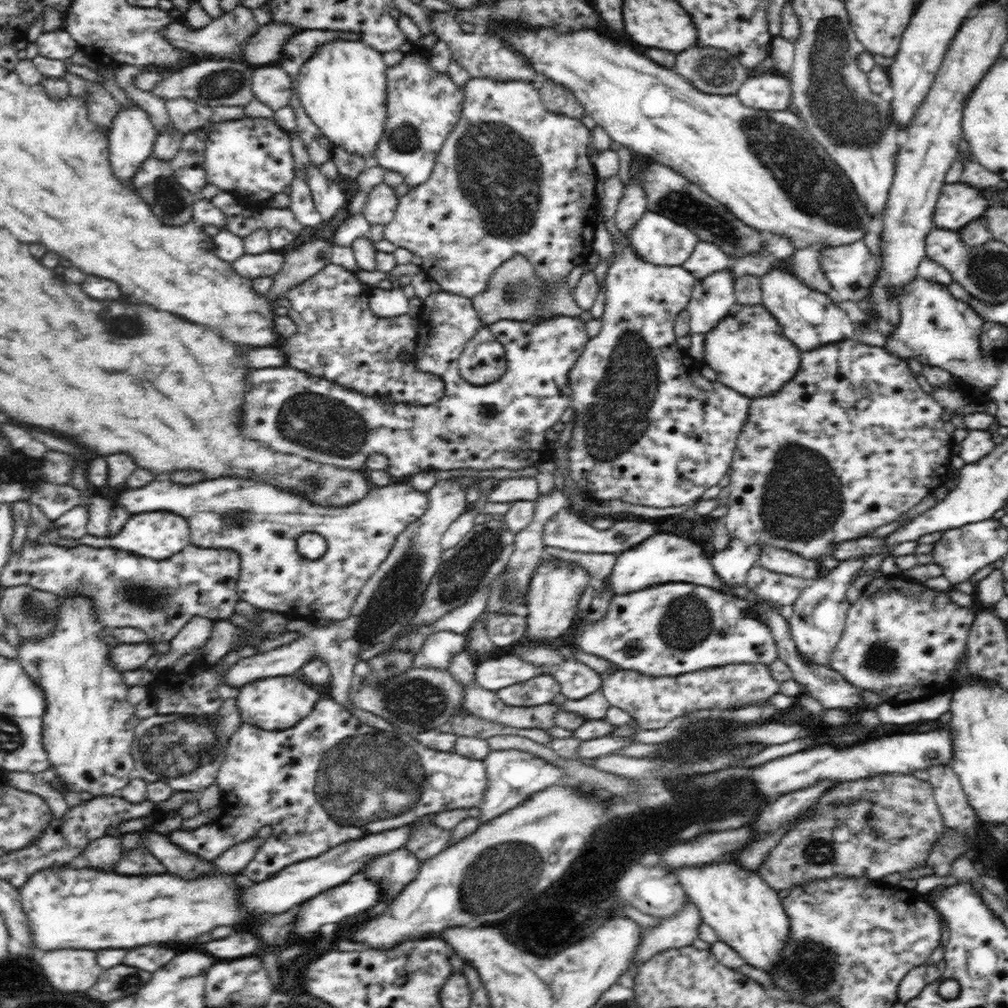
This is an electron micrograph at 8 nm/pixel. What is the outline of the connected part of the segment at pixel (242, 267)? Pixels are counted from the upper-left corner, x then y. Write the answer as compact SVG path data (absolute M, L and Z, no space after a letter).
M266 251L258 254L244 253L238 260L232 261L232 269L236 273L248 277L258 278L261 276L273 277L281 270L285 255L282 251Z

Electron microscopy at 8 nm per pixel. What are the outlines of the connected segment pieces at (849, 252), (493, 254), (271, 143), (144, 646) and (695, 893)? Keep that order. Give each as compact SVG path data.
M862 239L851 242L850 244L826 247L820 254L820 265L826 273L826 277L836 290L840 301L862 301L871 295L872 284L878 276L880 269L880 258L874 255Z
M471 78L466 82L465 100L458 124L448 135L440 153L438 154L432 174L422 184L412 187L405 195L399 198L394 218L384 227L384 238L395 244L410 250L410 252L420 257L420 267L425 272L435 287L442 292L452 292L460 294L465 298L474 298L476 294L486 292L487 280L498 265L501 265L511 256L520 254L532 263L534 272L546 285L563 281L566 276L581 264L586 264L588 256L593 252L592 243L594 231L598 226L596 221L599 215L597 209L598 198L595 191L597 174L592 165L590 153L587 149L590 130L580 121L580 119L562 115L562 113L552 113L541 100L539 90L533 84L522 80L506 80L497 82L490 78Z
M242 117L213 123L204 132L206 180L244 202L262 205L290 186L296 174L291 132L276 125L271 117Z
M146 640L138 644L118 644L111 648L108 657L114 669L124 672L142 668L153 654L154 643Z
M738 862L708 863L680 867L679 881L688 899L698 907L701 920L715 930L720 941L730 945L750 966L760 968L767 974L774 972L773 968L779 963L787 943L790 921L777 892L757 872L740 867Z

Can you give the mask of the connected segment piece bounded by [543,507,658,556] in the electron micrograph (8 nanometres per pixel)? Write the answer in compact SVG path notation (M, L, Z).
M568 507L560 510L545 525L543 545L554 546L554 548L565 548L572 552L612 553L616 556L618 553L638 546L638 544L650 539L650 536L655 536L657 533L658 530L653 524L647 522L630 522L630 520L616 521L608 530L598 530L598 528L594 528L594 526L583 522L576 516L573 508Z

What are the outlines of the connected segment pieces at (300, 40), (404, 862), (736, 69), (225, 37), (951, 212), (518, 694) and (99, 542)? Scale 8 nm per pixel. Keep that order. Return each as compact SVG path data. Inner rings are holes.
M303 30L282 46L281 59L278 64L296 82L300 76L300 67L324 44L332 40L350 40L351 42L362 42L362 35L358 33L344 33L342 31Z
M405 846L380 854L368 862L368 868L362 868L356 877L368 877L380 883L380 900L389 903L420 870L420 861Z
M694 46L675 55L675 71L692 87L705 94L720 94L721 96L737 95L740 86L749 78L750 70L739 64L739 61L726 50L713 49L710 46Z
M239 4L234 10L224 13L217 20L213 20L208 26L204 26L200 30L190 28L183 19L177 19L162 30L162 35L170 45L188 51L192 56L206 57L206 59L244 61L242 46L248 42L250 36L254 36L260 30L260 27L256 23L253 10Z
M962 182L946 183L940 191L933 212L933 226L957 231L982 217L990 204L982 193Z
M550 674L536 675L525 681L501 688L496 694L510 706L539 707L560 694L560 683Z
M144 512L144 514L131 514L128 522L124 524L124 528L113 537L90 536L88 534L78 539L63 538L57 531L56 526L46 530L37 537L38 544L55 544L66 548L72 548L77 545L86 545L88 547L114 547L123 551L138 554L143 558L152 560L167 559L174 554L178 554L184 546L191 543L191 534L188 522L174 512Z

